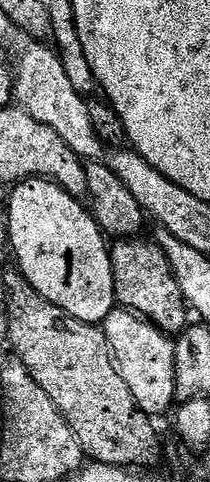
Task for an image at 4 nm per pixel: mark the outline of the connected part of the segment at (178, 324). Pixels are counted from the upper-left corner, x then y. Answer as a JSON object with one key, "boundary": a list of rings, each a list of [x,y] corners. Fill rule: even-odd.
{"boundary":[[[122,238],[115,244],[118,245],[110,248],[110,261],[117,307],[143,316],[164,333],[185,332],[188,327],[188,305],[161,246],[150,238]]]}

